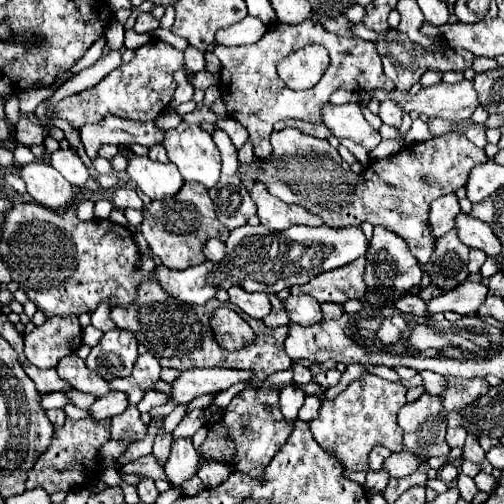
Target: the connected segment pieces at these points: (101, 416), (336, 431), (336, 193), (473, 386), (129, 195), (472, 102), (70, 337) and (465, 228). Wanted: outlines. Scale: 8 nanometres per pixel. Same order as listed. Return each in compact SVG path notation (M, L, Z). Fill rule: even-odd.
M107 392L105 396L95 398L95 402L89 406L89 418L93 420L105 420L117 416L121 410L127 408L127 396L123 392Z
M363 374L359 380L351 382L333 402L321 404L321 412L309 422L313 436L321 448L333 452L333 456L351 472L369 470L369 452L375 444L387 446L391 452L399 452L401 428L397 428L397 412L405 406L407 388L401 382L389 382L373 374Z
M283 128L281 132L273 132L271 134L271 146L273 146L273 158L269 162L253 160L247 166L239 166L239 172L241 174L243 172L255 172L255 178L265 182L273 196L277 196L285 202L301 204L303 208L309 208L313 214L321 216L323 222L331 228L349 228L349 226L361 226L363 222L369 222L373 226L383 226L383 228L395 232L397 236L401 236L409 244L409 250L419 260L419 264L429 262L431 250L433 250L433 244L435 244L435 240L431 236L431 230L427 226L427 220L425 220L425 216L429 212L429 204L443 194L453 194L455 190L459 190L465 184L467 174L473 166L489 162L483 148L477 148L465 136L455 134L455 132L437 136L437 138L427 140L427 142L407 144L397 154L391 154L389 158L373 160L363 170L361 176L355 176L351 172L349 164L345 160L341 160L339 152L335 148L331 148L331 144L327 140L313 138L313 136L303 134L295 128ZM421 176L427 176L429 182L423 182Z
M449 376L447 378L447 386L445 390L439 394L441 404L445 410L461 410L461 406L471 404L477 396L485 394L489 390L489 384L485 378L455 378Z
M119 186L119 188L115 188L115 194L113 194L113 206L119 210L127 210L127 208L139 208L141 210L143 202L131 186Z
M463 80L459 84L439 82L429 88L421 88L421 92L413 97L409 96L408 91L397 88L389 92L392 100L403 106L403 112L419 112L427 114L429 118L441 118L451 122L469 120L479 106L477 94L469 80Z
M59 316L47 318L43 326L33 328L25 336L25 356L37 368L55 368L63 356L75 352L79 346L81 346L81 326L75 316L69 316L69 320L61 320Z
M459 212L455 216L455 230L457 230L459 240L463 244L467 244L469 248L479 248L479 250L487 252L487 256L497 256L499 240L485 222Z

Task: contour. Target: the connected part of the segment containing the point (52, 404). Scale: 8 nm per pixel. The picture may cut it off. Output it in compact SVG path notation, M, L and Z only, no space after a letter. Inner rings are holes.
M51 392L51 394L41 396L41 406L43 408L63 408L65 404L69 404L69 400L65 398L63 392Z

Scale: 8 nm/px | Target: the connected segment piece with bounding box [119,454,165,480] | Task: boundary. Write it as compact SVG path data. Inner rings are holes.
M149 454L149 456L141 456L141 458L137 458L135 462L127 462L119 472L121 472L121 474L149 476L149 478L153 478L153 480L161 480L161 478L165 478L163 466L155 460L153 454Z

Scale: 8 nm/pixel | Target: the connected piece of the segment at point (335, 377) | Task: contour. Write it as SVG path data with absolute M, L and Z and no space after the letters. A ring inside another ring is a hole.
M333 368L333 370L327 370L327 372L319 374L315 380L317 380L321 386L325 386L325 388L331 388L331 386L337 386L339 378L341 378L341 372Z

